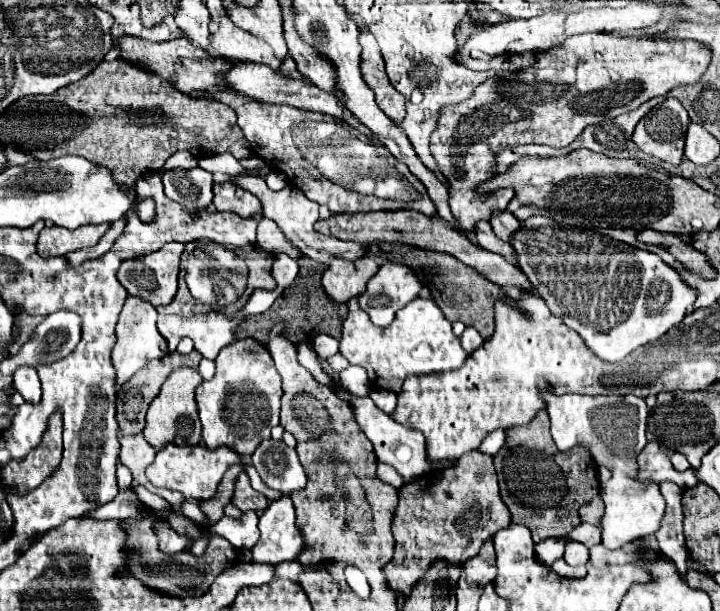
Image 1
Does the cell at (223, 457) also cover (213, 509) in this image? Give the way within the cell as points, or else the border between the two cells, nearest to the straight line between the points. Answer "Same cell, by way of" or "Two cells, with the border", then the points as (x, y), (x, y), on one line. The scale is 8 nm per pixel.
Two cells, with the border (199, 503), (203, 500), (210, 500), (215, 496), (227, 468), (233, 464), (240, 464), (243, 458)

